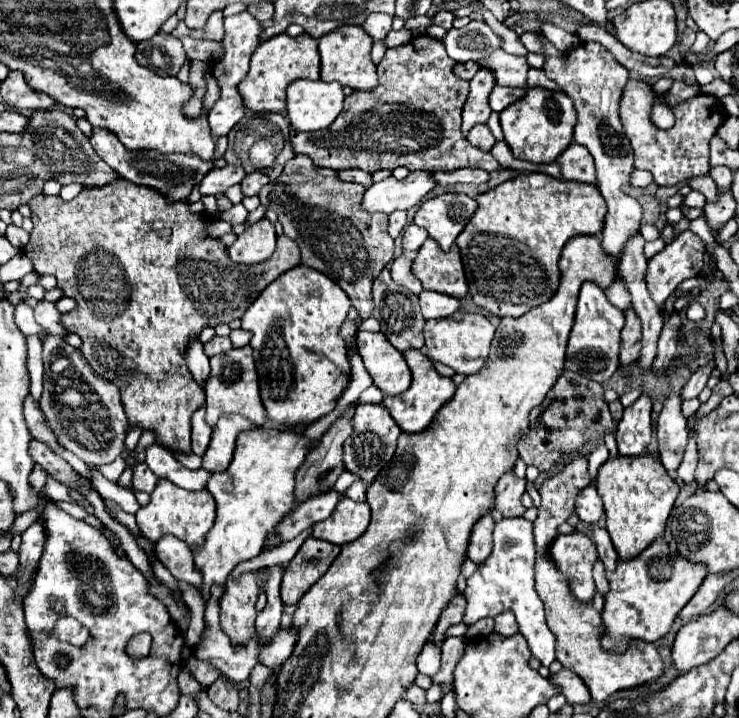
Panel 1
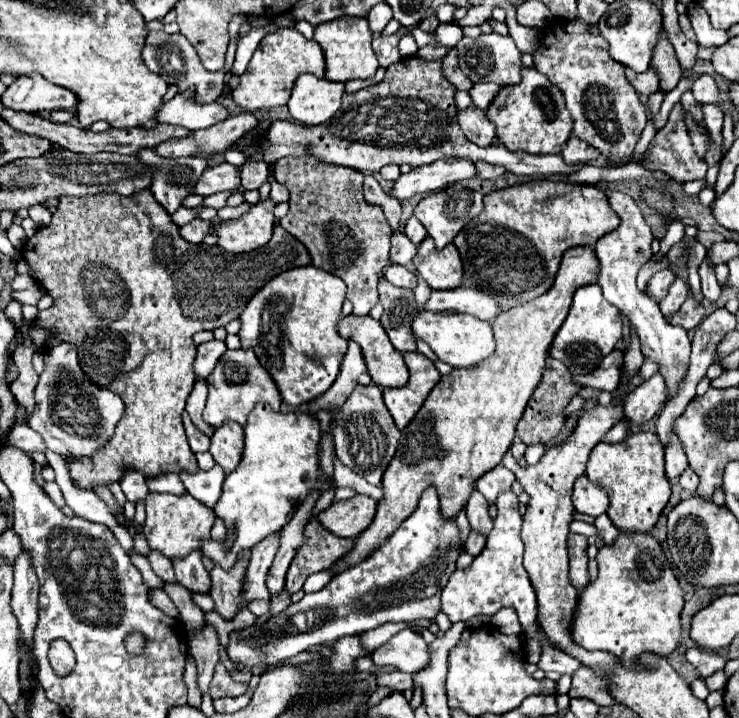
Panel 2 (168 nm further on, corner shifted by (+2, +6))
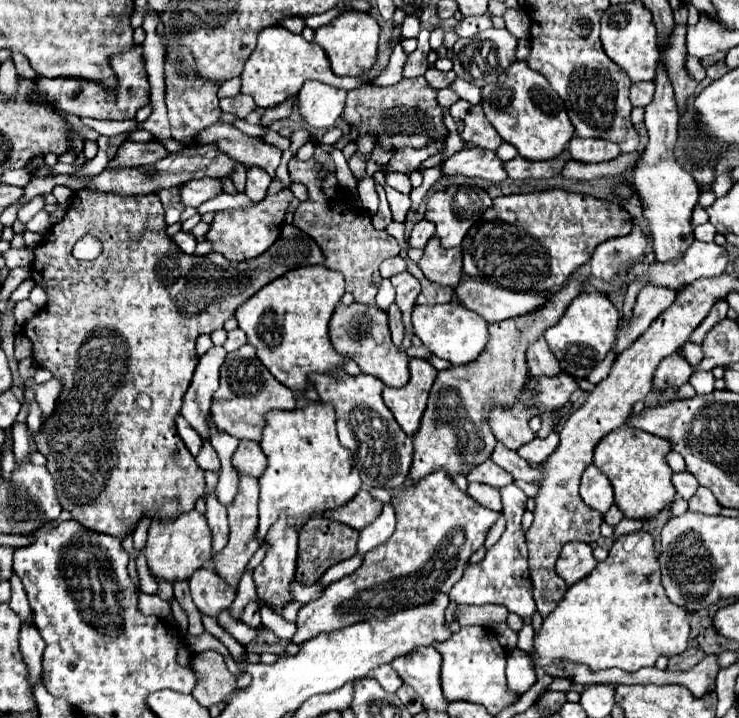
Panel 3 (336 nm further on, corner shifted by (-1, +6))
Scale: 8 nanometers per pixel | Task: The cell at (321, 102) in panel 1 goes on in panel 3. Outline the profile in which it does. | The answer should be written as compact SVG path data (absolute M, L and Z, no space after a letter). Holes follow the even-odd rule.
M307 80L297 96L297 110L313 128L331 128L345 108L345 90Z

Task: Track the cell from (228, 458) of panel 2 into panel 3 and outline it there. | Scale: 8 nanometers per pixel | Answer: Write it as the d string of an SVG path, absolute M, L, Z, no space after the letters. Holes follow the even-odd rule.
M239 440L239 446L235 454L231 456L231 464L237 472L243 472L247 476L259 478L267 466L265 454L261 452L259 444L253 440Z

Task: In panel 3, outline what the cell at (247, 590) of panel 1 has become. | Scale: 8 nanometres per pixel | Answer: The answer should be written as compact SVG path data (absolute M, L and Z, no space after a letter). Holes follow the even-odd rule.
M239 476L239 492L231 504L231 508L227 508L229 514L229 542L223 548L223 552L217 552L213 556L213 570L233 588L237 588L243 570L247 568L247 562L251 560L251 556L255 554L255 550L259 548L259 540L255 540L255 530L257 530L257 500L259 500L259 484L257 478L251 476Z

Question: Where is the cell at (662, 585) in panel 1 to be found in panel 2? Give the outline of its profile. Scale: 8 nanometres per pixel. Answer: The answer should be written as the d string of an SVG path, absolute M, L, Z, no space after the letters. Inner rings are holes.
M622 532L612 544L604 544L596 556L598 560L598 578L588 582L580 592L576 612L572 616L570 636L572 640L588 650L602 650L618 656L618 662L624 668L638 668L638 658L646 652L666 658L672 654L680 642L680 614L684 608L684 590L672 572L672 566L666 562L666 556L660 544L644 532Z

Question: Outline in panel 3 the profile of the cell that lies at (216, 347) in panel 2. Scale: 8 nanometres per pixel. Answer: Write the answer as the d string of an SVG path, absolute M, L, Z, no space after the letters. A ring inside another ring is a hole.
M213 346L199 358L191 386L183 400L181 414L203 438L209 436L205 418L209 416L211 396L219 388L219 368L221 368L225 356L227 356L227 352L223 346Z

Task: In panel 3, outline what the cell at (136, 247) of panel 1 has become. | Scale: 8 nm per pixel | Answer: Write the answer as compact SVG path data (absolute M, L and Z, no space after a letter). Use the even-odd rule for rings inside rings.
M79 190L63 220L49 230L49 240L35 248L31 266L31 278L47 292L49 302L39 316L23 326L23 334L33 344L35 362L63 380L59 408L41 426L35 444L47 458L47 470L57 484L59 502L73 514L73 520L89 530L117 538L123 538L143 514L173 520L193 510L195 500L205 492L203 470L195 464L175 428L183 392L187 392L199 360L195 348L191 348L195 338L223 328L239 304L287 270L325 262L315 240L291 224L283 226L281 236L267 252L241 262L227 260L217 252L205 256L185 254L167 236L165 228L163 204L157 194L121 198L117 194ZM85 234L99 238L103 244L103 252L91 262L77 260L71 254L73 244ZM139 392L151 398L151 408L143 410L137 404Z

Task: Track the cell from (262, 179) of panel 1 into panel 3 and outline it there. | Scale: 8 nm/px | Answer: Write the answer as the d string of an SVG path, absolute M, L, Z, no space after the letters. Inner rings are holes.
M249 168L247 170L247 184L245 184L245 194L253 202L261 202L265 198L265 192L271 184L271 176L263 172L263 168Z

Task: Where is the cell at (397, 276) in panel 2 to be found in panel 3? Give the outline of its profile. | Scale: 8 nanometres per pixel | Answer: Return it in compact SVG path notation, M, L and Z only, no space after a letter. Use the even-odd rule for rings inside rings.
M401 272L401 274L395 274L391 276L391 284L397 292L397 306L401 308L403 312L403 324L405 328L405 335L400 350L405 352L410 346L412 346L413 340L413 324L411 324L411 310L413 310L413 304L419 296L419 290L421 290L421 284L419 280L409 274L409 272Z

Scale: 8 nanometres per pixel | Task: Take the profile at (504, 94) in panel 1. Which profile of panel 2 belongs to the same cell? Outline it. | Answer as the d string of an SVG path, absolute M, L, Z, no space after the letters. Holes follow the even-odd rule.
M482 82L482 84L474 84L468 94L472 98L472 104L476 104L476 108L480 110L486 110L488 108L488 102L492 102L492 98L496 96L496 92L500 90L498 84L488 84L488 82Z

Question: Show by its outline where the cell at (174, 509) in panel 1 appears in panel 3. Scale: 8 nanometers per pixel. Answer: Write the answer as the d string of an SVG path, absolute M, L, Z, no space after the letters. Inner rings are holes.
M197 510L177 516L175 520L163 520L159 516L151 518L149 538L145 546L149 570L163 580L187 580L197 568L205 566L211 560L211 528L207 520Z

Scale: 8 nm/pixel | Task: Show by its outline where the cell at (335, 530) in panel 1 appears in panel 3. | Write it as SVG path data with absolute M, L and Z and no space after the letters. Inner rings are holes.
M359 490L355 494L355 498L351 498L343 508L323 512L323 516L327 516L329 520L347 524L355 530L363 530L381 514L381 508L383 508L383 504L379 500L375 500L367 490Z

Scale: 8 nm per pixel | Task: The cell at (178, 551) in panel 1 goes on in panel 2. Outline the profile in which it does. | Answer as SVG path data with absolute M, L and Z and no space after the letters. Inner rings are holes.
M192 552L192 556L186 556L184 560L174 560L174 572L176 572L178 582L190 592L208 594L210 574L202 564L200 552Z

